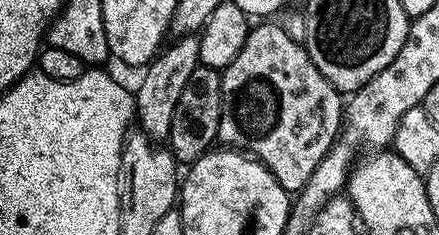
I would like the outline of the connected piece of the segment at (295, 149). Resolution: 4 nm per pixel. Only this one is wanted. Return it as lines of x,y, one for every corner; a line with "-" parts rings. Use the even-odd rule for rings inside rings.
259,22
259,24
250,29
245,38
245,46
241,46
241,54
237,54
237,58
233,58
233,62
229,62
229,66
222,69
221,75
221,122
219,123
219,139
220,145
226,146
232,150
238,150
248,153
260,160
267,169
277,178
277,182
288,194
297,194
305,186
305,182
309,182
309,178
313,174
313,170
317,170
317,166
321,162
321,158
325,158
327,151
335,145
339,138
339,133
343,126
343,113
345,111
344,97
329,82
329,78
325,78
325,74
321,74
321,70
317,70
317,66
313,66
313,58
309,58
306,47
300,41
290,37
283,28
282,23
267,24
271,22

